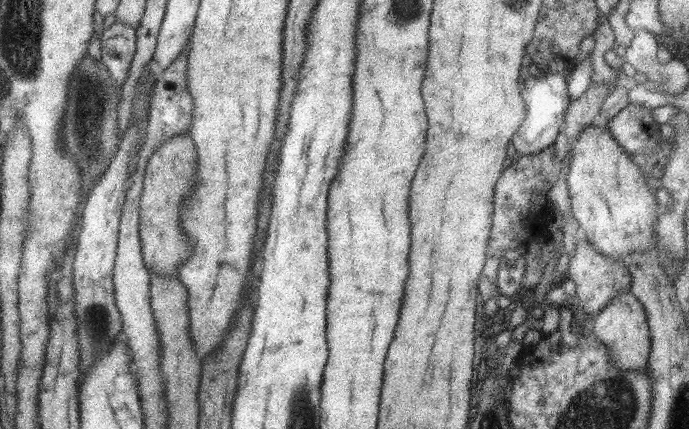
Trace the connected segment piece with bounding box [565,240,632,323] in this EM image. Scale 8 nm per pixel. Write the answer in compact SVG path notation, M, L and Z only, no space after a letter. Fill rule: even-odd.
M588 240L577 242L576 250L570 255L566 278L575 282L576 293L581 300L580 311L589 323L594 316L616 296L631 292L632 276L622 260L614 260L610 256L600 254Z

